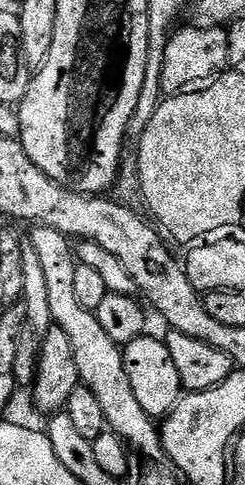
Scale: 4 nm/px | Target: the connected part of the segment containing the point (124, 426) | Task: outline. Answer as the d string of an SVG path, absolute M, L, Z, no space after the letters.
M35 225L30 228L30 231L29 241L33 245L33 249L37 249L37 257L41 261L41 273L45 276L45 293L49 296L51 321L54 326L65 329L65 334L68 335L69 342L73 345L73 361L77 361L80 384L89 388L93 397L97 397L101 410L105 412L108 428L114 431L132 452L140 451L147 459L162 460L164 458L163 437L160 428L157 426L156 420L152 419L149 413L145 413L145 409L141 409L133 389L129 386L129 377L125 377L125 361L120 344L115 343L113 337L109 337L109 333L105 333L105 329L101 329L101 321L95 313L85 309L85 305L81 305L81 301L77 301L77 260L72 240L66 235L57 233L57 229L48 227Z

